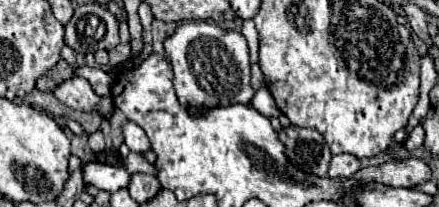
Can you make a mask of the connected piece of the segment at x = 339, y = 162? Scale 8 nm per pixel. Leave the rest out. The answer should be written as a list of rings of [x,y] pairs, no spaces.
[[[334,155],[332,163],[330,163],[330,171],[328,177],[352,177],[352,173],[356,173],[356,169],[360,169],[360,159],[354,155]]]

